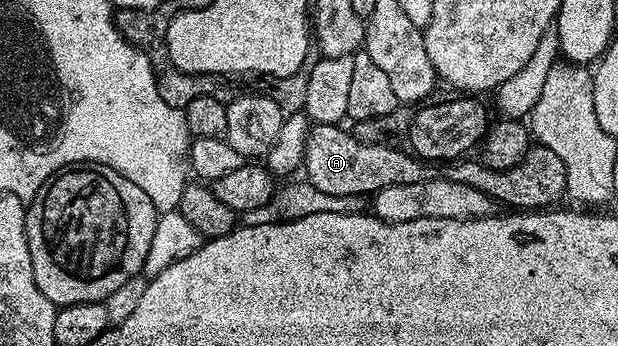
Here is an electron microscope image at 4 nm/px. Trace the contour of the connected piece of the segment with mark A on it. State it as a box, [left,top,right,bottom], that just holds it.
[302,124,437,196]

